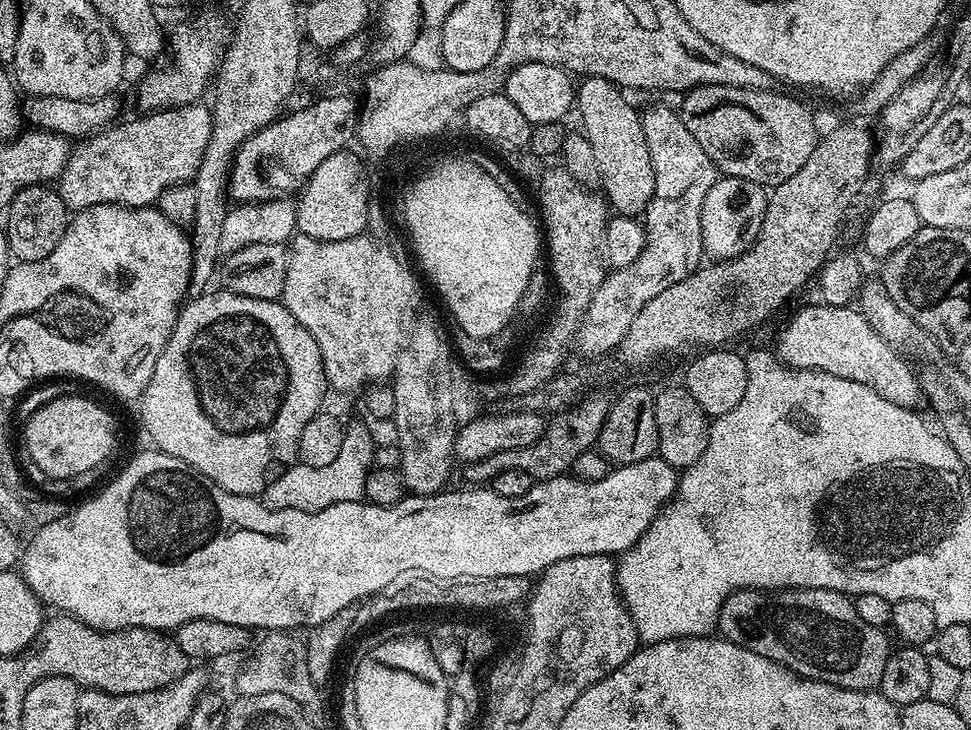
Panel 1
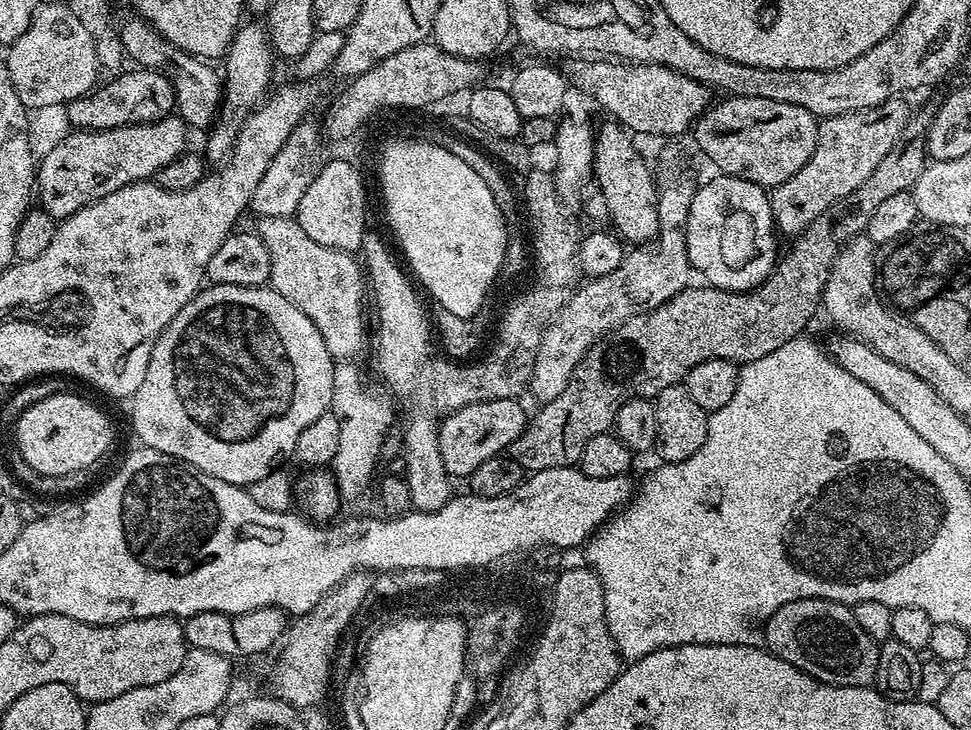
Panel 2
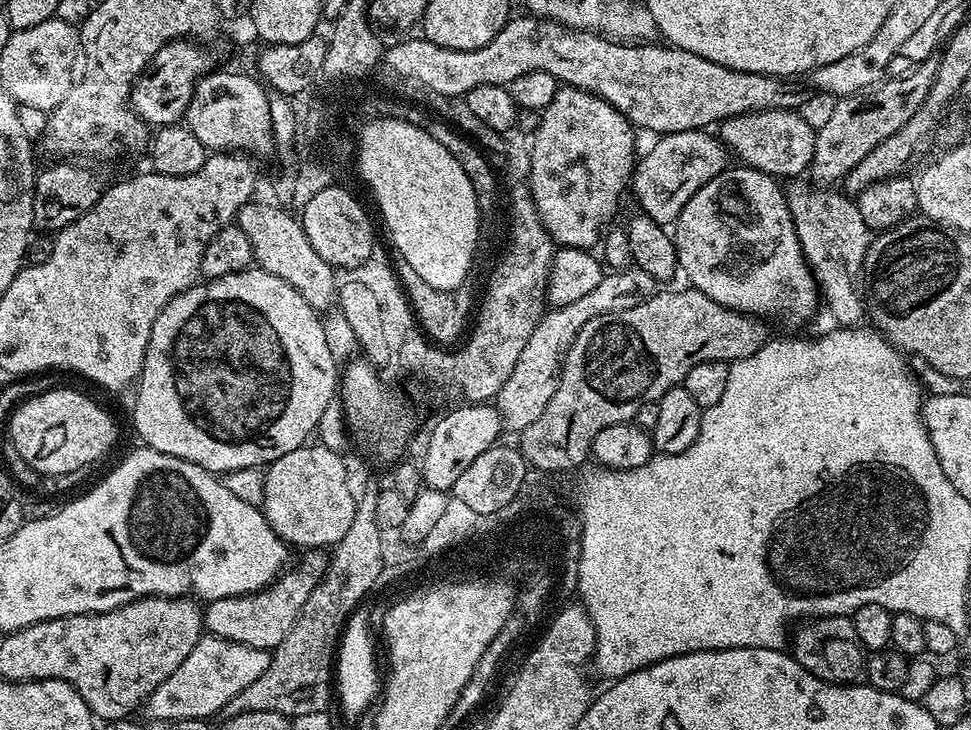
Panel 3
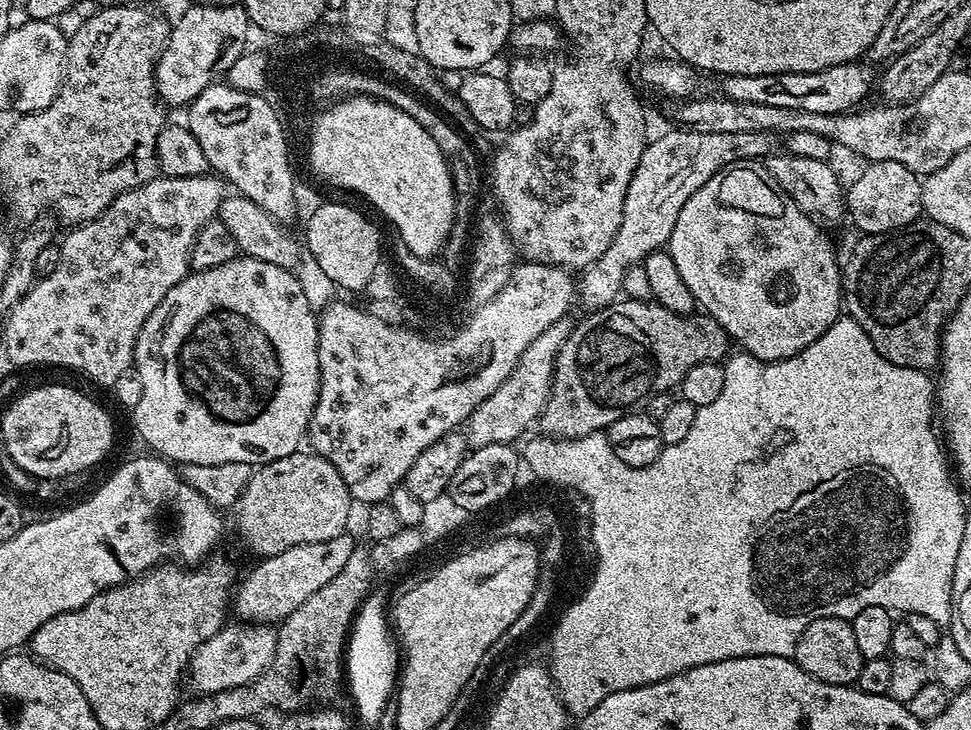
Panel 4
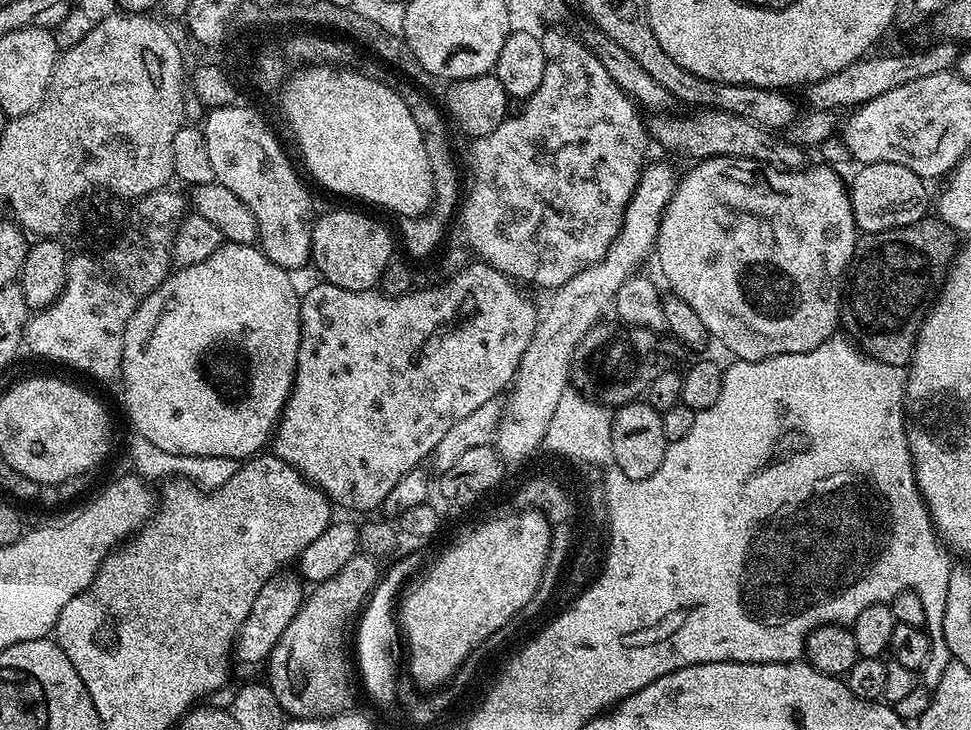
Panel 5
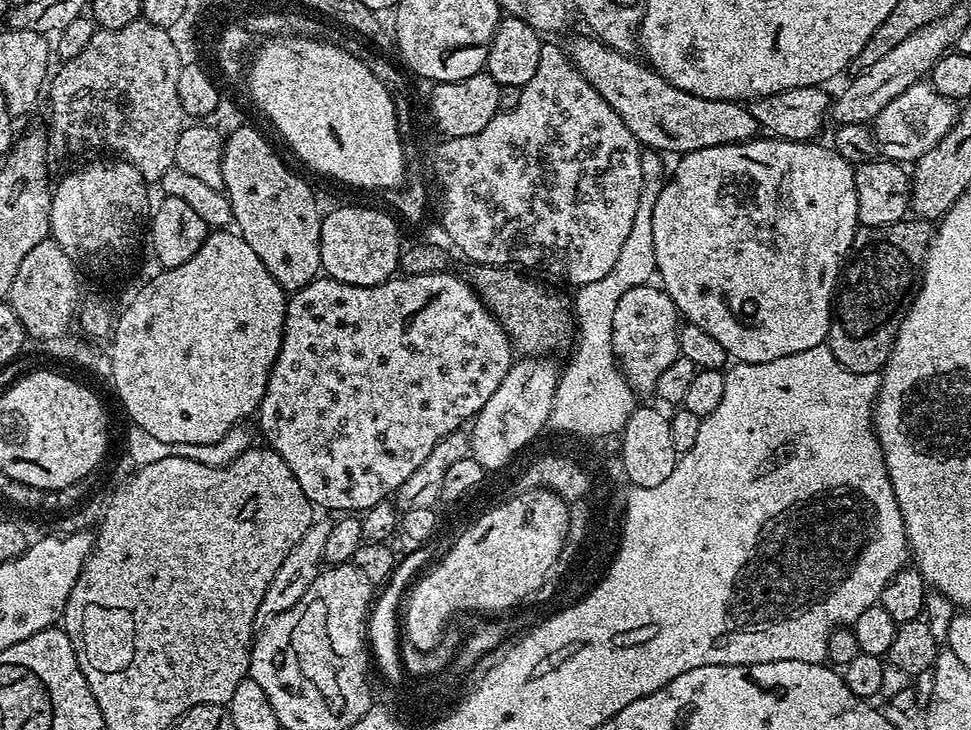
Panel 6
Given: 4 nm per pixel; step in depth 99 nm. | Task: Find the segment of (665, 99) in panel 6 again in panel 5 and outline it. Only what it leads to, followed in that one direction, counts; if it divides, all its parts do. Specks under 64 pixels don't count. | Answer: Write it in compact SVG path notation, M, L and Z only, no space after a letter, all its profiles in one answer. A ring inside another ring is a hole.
M706 108L695 113L697 116L672 116L676 114L656 114L650 120L650 136L664 148L672 152L689 152L692 158L710 156L733 156L758 160L774 168L800 170L809 163L809 153L803 148L786 143L783 138L767 128L760 128L738 114L726 114L722 110Z

